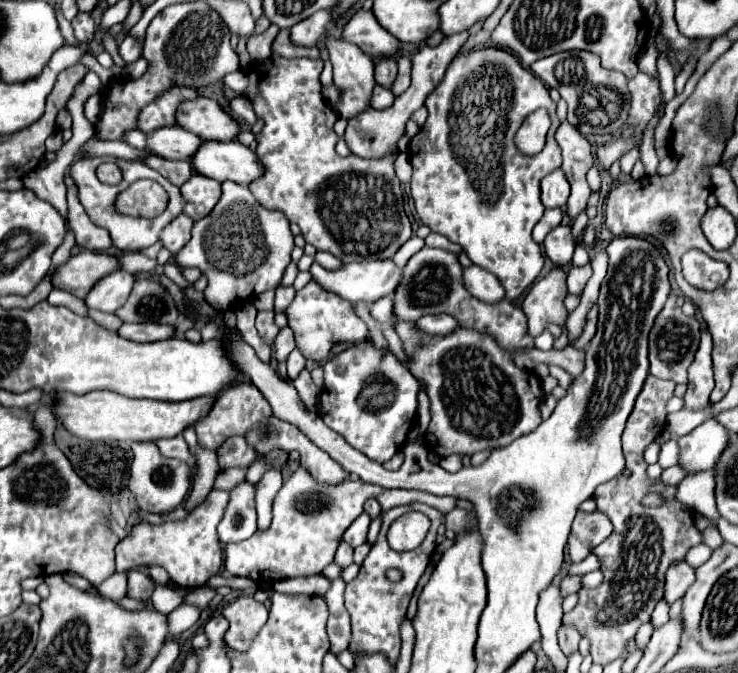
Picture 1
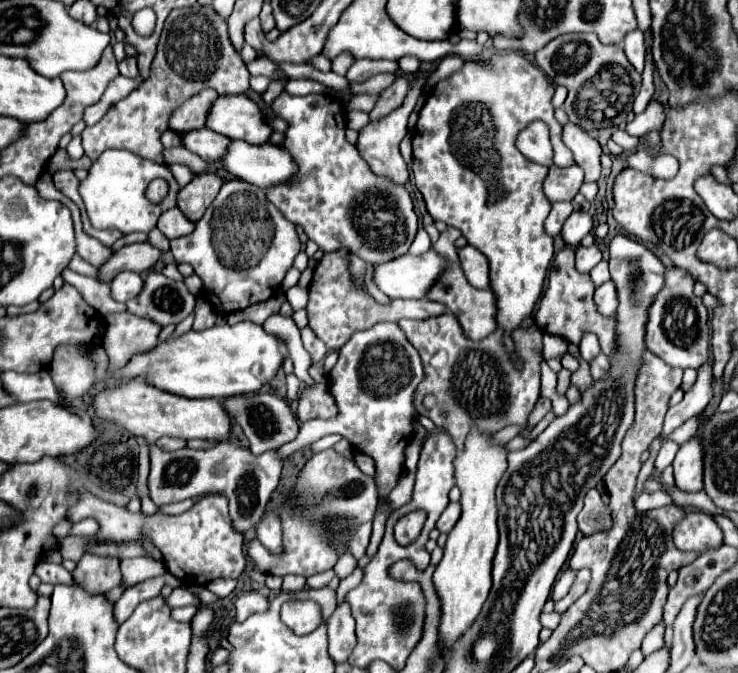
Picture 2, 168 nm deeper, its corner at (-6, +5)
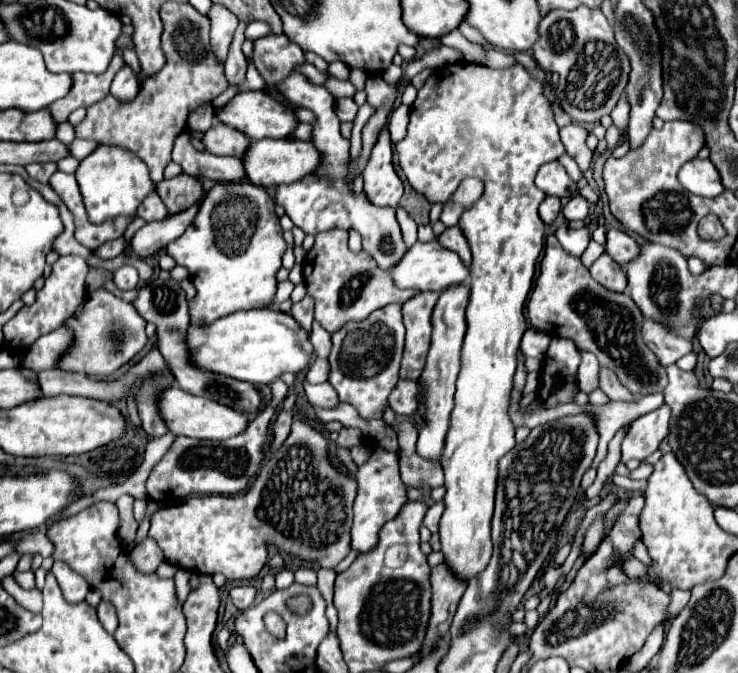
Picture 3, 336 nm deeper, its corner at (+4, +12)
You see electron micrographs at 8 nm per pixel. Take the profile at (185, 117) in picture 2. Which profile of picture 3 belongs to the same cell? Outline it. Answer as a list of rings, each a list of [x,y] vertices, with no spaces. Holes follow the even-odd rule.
[[[208,102],[208,104],[198,106],[198,108],[190,114],[190,118],[188,118],[188,128],[196,130],[196,132],[206,132],[206,130],[212,126],[212,122],[214,122],[214,108],[212,108],[212,104]]]

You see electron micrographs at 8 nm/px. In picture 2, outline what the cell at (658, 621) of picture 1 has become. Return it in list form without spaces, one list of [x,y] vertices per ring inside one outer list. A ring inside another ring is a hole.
[[[664,621],[644,637],[642,651],[644,651],[644,655],[648,655],[648,653],[654,653],[656,649],[660,649],[662,645],[664,645]]]

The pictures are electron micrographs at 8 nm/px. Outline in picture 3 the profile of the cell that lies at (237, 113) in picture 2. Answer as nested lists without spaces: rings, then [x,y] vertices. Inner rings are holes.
[[[242,90],[238,92],[226,106],[216,110],[216,118],[240,132],[244,132],[246,136],[250,136],[252,140],[262,140],[262,138],[288,138],[290,134],[294,134],[296,126],[298,126],[298,118],[296,118],[296,110],[288,104],[282,104],[278,100],[274,100],[272,96],[268,96],[266,92],[250,92],[250,90]]]

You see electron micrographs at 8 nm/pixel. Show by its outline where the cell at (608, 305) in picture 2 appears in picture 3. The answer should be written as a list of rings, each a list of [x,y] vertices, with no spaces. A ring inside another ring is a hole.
[[[606,252],[590,266],[590,274],[602,286],[606,286],[606,288],[610,288],[614,292],[624,292],[624,288],[626,288],[626,274],[624,274],[624,270]]]

